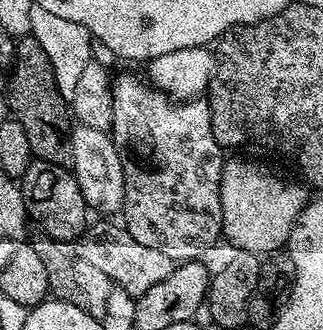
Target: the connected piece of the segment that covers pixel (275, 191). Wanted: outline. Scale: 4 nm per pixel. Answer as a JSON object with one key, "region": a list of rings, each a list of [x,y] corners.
{"region":[[[225,161],[220,181],[223,237],[229,238],[240,252],[267,256],[279,251],[292,237],[292,228],[306,205],[305,187],[300,186],[283,182],[282,179],[275,178],[248,162]]]}

